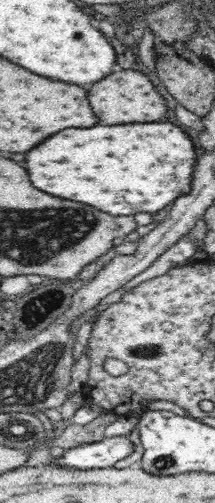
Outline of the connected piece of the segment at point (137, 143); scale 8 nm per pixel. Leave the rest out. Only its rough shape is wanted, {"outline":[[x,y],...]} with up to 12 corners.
{"outline":[[170,123],[64,129],[26,153],[36,189],[162,215],[199,157]]}

